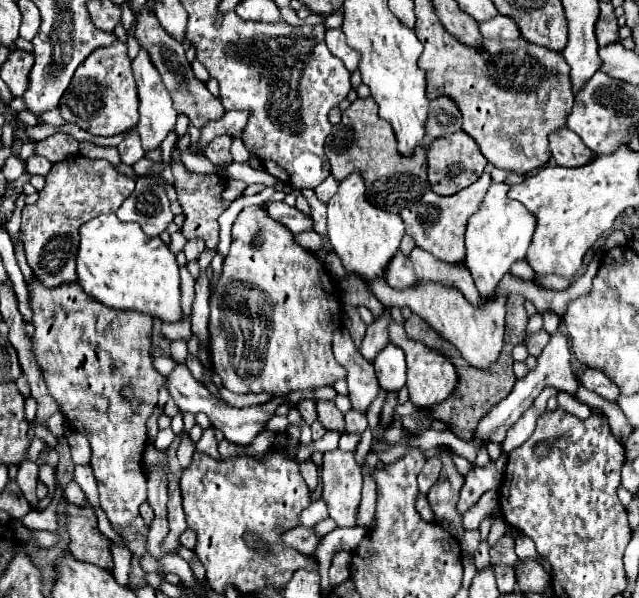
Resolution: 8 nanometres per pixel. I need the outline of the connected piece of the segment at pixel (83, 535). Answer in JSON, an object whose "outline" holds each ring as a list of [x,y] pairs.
{"outline":[[[65,501],[65,527],[69,533],[69,551],[75,559],[91,561],[103,569],[113,571],[111,539],[105,537],[97,527],[97,515],[91,503],[83,507]]]}

